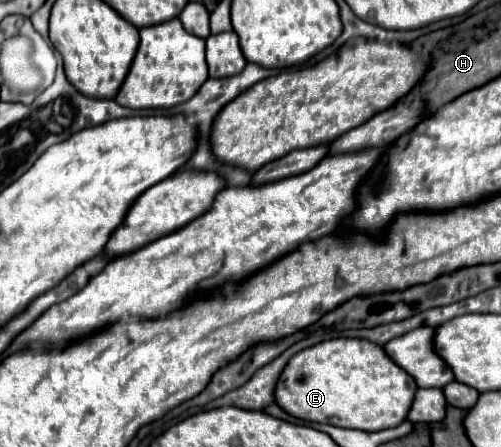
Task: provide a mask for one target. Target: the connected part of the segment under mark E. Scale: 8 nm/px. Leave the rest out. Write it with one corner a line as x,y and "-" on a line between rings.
340,337
308,347
288,361
276,385
276,403
304,421
380,431
408,419
416,389
416,381
384,353
384,347
364,339

